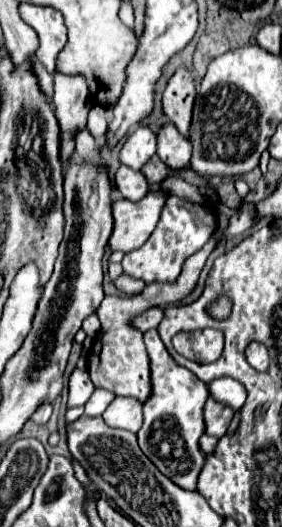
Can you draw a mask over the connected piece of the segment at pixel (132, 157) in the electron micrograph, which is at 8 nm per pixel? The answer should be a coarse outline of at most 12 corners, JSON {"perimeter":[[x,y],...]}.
{"perimeter":[[139,125],[119,151],[121,165],[141,169],[157,151],[155,133]]}

